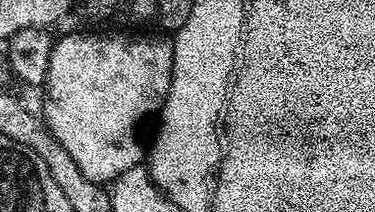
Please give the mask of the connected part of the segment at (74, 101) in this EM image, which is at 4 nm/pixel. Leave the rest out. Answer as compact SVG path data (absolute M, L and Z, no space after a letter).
M74 30L71 36L61 37L59 35L54 41L52 58L48 62L44 77L46 101L43 102L42 108L40 107L40 115L52 130L52 134L56 134L56 142L60 142L60 146L64 146L64 150L68 150L68 154L72 154L72 159L76 162L76 166L80 166L84 178L94 180L97 184L105 185L107 182L115 180L120 174L139 167L143 163L143 153L142 156L138 153L138 127L153 112L155 115L161 109L169 90L166 87L166 80L170 80L170 48L166 48L166 44L154 44L154 40L132 40L130 38L84 38L81 30Z

